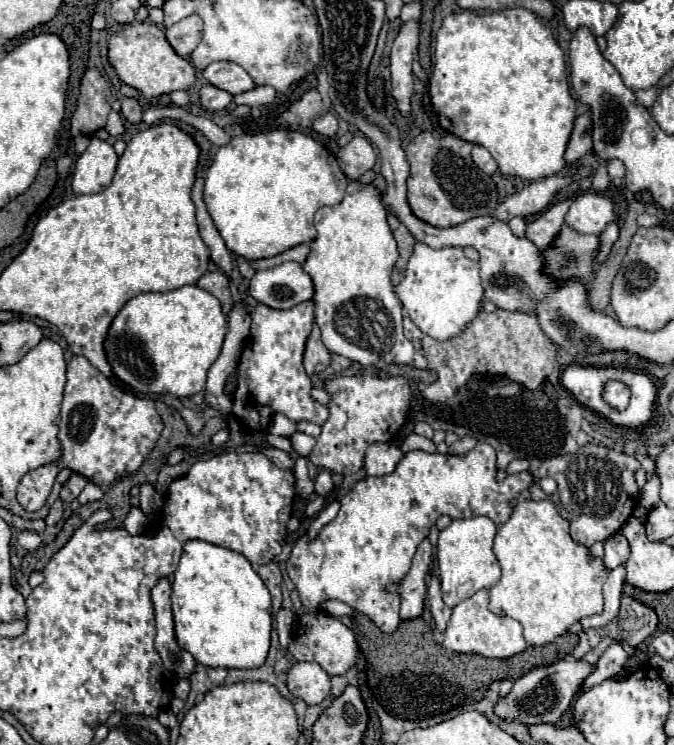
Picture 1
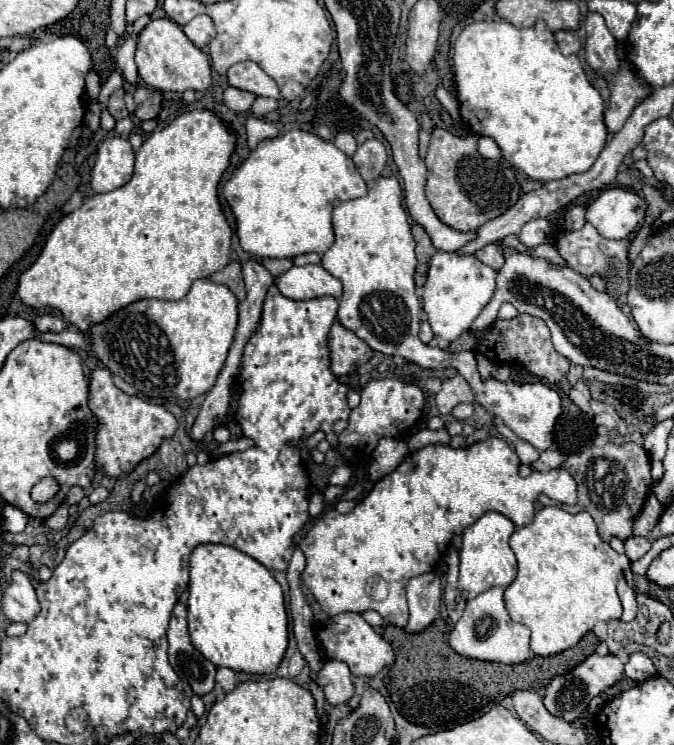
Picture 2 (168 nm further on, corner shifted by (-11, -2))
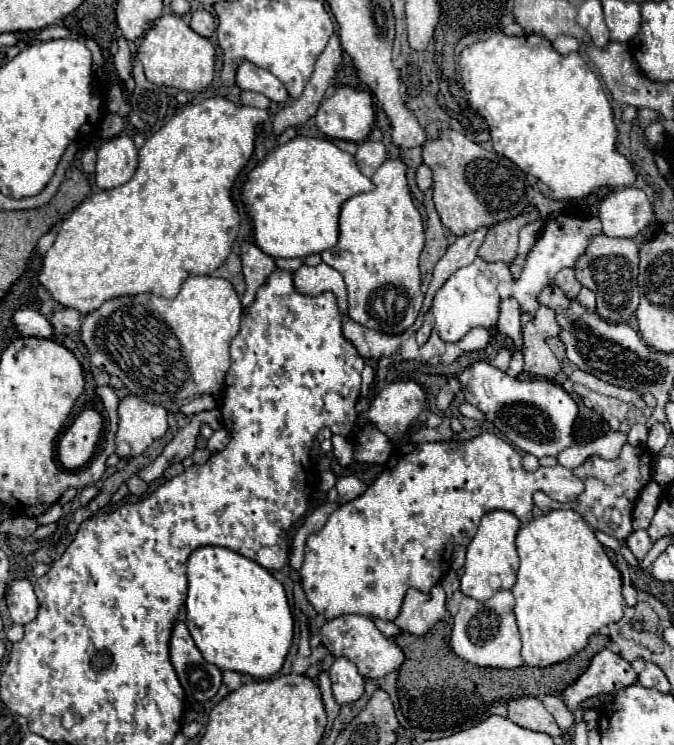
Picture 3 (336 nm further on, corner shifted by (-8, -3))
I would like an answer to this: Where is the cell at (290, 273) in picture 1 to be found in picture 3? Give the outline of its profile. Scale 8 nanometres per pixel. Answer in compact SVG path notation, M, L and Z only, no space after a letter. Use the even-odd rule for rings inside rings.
M320 263L316 267L308 267L308 265L302 265L298 267L294 273L294 289L302 295L320 295L324 291L332 291L336 295L336 299L346 299L346 285L344 285L344 279L342 275Z

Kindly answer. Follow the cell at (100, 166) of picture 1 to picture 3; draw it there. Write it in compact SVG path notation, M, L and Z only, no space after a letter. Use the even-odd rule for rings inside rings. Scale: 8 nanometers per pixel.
M118 135L98 149L96 185L100 189L114 189L132 179L138 167L138 155L128 135Z

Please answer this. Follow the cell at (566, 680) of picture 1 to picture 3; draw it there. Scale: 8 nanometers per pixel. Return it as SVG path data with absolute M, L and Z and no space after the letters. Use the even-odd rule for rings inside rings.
M602 649L596 653L590 661L590 667L566 689L560 691L560 699L564 699L566 707L570 711L576 711L576 707L600 693L612 693L620 691L632 683L636 683L636 673L630 667L628 661L624 661L620 655Z

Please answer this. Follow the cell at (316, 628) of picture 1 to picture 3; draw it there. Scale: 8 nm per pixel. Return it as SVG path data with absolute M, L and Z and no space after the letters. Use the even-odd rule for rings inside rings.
M342 615L336 619L330 619L322 625L320 629L320 637L322 637L322 645L334 655L334 657L346 657L350 659L360 675L364 677L384 677L392 671L398 671L398 667L404 661L404 653L400 651L400 647L384 637L376 625L372 623L370 617L362 617L362 615Z

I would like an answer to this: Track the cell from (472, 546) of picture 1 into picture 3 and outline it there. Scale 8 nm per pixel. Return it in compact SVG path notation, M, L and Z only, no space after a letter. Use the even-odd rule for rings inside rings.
M490 511L482 517L478 531L468 545L464 575L460 579L462 595L472 597L476 601L484 601L490 599L496 591L510 589L516 583L518 555L516 555L514 539L518 529L520 529L520 521L508 511Z

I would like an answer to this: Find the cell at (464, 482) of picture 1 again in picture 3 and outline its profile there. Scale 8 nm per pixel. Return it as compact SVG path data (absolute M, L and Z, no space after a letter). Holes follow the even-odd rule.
M488 431L468 441L400 445L390 455L380 477L360 497L340 505L328 517L326 525L306 539L304 565L298 571L304 593L326 619L356 613L394 621L410 587L430 591L442 579L450 567L454 545L470 543L484 513L494 509L510 511L526 525L532 521L532 495L540 489L554 501L572 503L584 491L584 483L562 465L538 467L534 473L524 471L522 455L508 441Z

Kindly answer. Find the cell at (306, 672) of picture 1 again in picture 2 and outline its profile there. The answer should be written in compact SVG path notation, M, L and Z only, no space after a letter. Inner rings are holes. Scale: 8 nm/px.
M329 660L317 676L317 684L323 688L329 704L345 704L355 692L351 670L345 662Z

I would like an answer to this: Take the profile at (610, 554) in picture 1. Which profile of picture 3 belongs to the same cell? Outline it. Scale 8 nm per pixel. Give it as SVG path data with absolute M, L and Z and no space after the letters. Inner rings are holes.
M640 529L640 531L634 531L634 533L626 539L626 545L628 545L628 549L634 553L636 559L644 559L646 553L652 549L652 541L650 541L648 533L642 531L642 529Z

